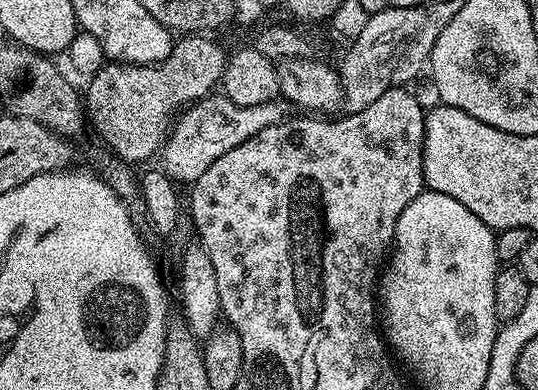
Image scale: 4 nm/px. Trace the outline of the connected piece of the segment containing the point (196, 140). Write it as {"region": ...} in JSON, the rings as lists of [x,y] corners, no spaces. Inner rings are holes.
{"region":[[[214,92],[206,98],[199,99],[192,105],[187,105],[176,115],[175,125],[170,129],[165,145],[159,151],[160,165],[174,183],[192,184],[219,160],[231,148],[239,148],[243,140],[251,140],[263,128],[271,128],[284,122],[287,117],[286,103],[274,100],[258,106],[240,106],[225,97],[224,93]]]}

